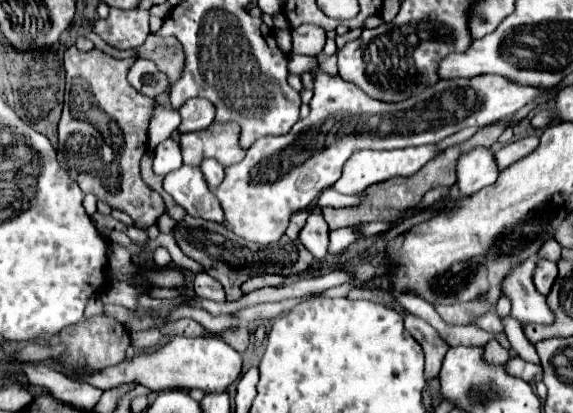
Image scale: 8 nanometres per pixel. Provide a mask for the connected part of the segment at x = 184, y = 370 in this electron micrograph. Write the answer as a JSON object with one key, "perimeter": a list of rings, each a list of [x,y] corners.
{"perimeter":[[[176,336],[172,338],[172,342],[168,342],[164,348],[156,352],[138,354],[132,360],[124,360],[122,364],[114,368],[106,368],[92,376],[84,374],[80,376],[80,380],[86,380],[102,390],[116,388],[124,382],[138,382],[148,386],[154,392],[200,388],[206,394],[212,394],[212,392],[224,392],[240,374],[242,374],[242,354],[236,352],[226,342],[210,340],[210,338],[178,338]]]}

